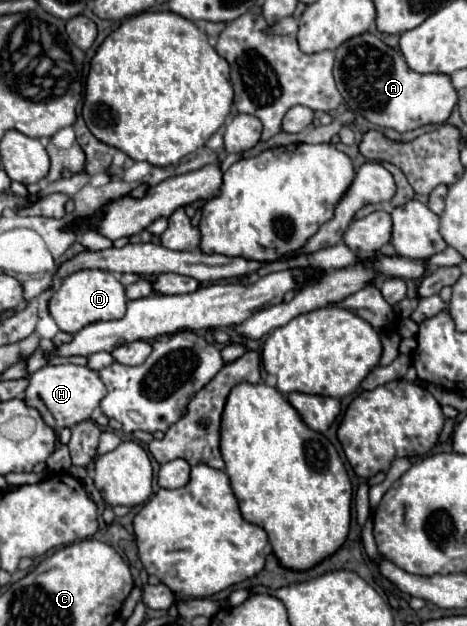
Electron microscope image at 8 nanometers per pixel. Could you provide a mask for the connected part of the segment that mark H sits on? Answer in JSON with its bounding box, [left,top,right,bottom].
[24,364,106,430]

